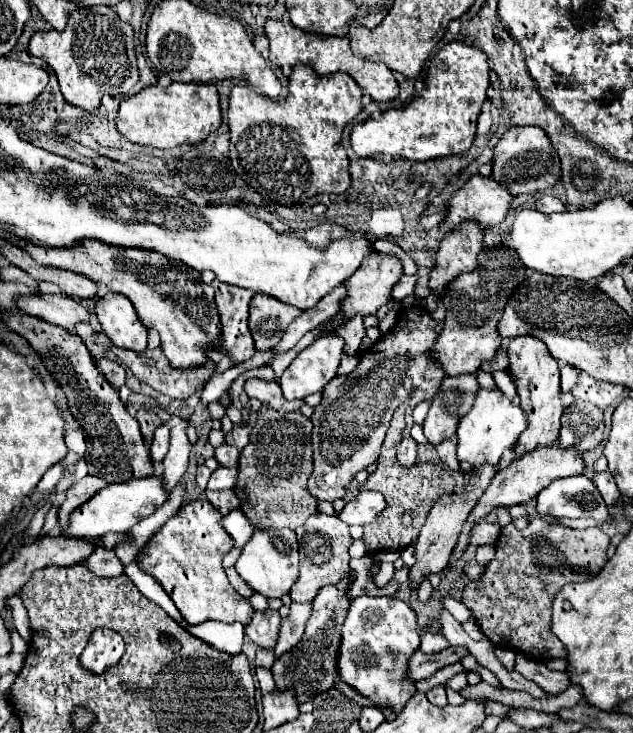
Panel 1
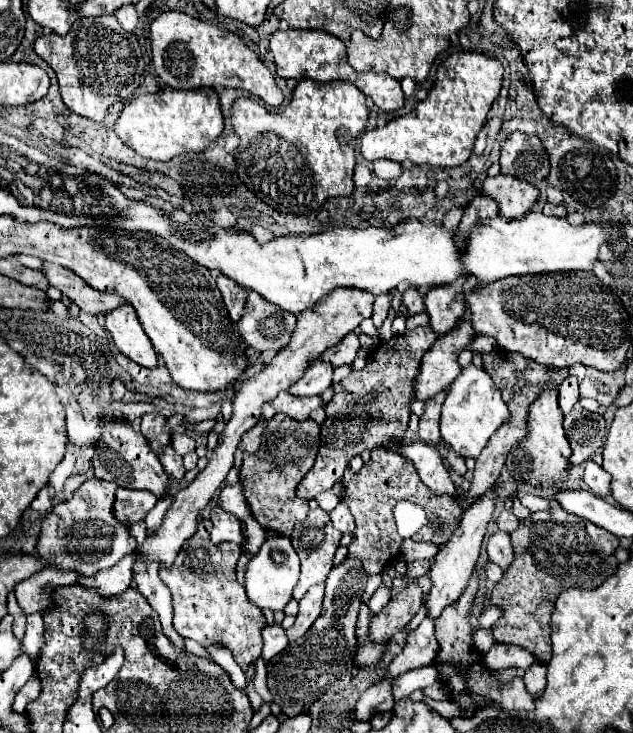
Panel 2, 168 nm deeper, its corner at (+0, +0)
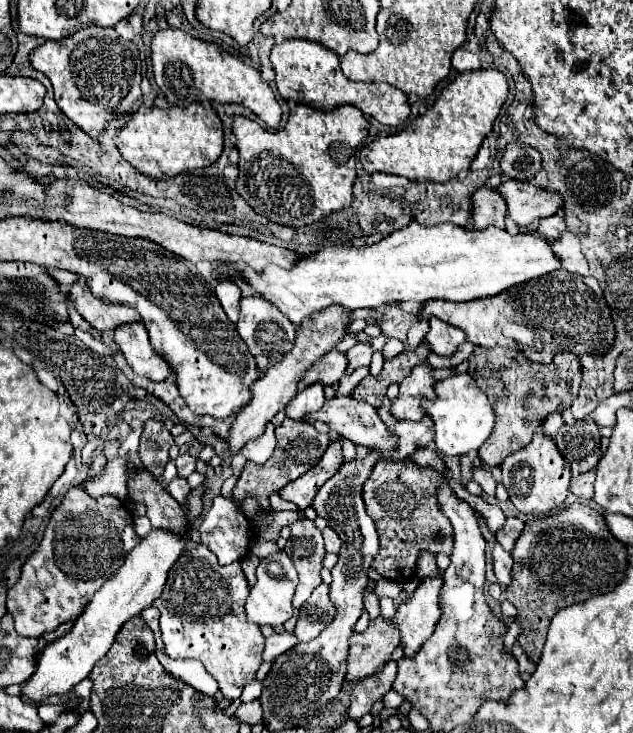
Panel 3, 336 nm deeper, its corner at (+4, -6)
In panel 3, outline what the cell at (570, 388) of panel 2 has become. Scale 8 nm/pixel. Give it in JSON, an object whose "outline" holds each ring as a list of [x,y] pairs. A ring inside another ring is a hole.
{"outline":[[[550,412],[544,420],[544,434],[550,434],[550,436],[556,436],[556,432],[560,430],[560,426],[564,424],[564,416],[562,412]]]}

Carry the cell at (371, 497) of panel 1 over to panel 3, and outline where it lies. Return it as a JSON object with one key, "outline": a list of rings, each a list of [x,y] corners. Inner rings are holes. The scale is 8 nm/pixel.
{"outline":[[[324,528],[322,530],[322,536],[324,536],[324,546],[326,546],[326,550],[328,552],[336,552],[338,554],[338,550],[340,550],[340,544],[342,544],[342,540],[340,540],[340,536],[338,536],[338,532],[334,532],[334,528]]]}

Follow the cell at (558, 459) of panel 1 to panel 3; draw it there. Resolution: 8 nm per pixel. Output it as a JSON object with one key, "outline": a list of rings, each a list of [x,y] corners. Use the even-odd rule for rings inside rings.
{"outline":[[[440,576],[424,578],[416,592],[398,606],[392,622],[398,624],[404,656],[414,656],[414,652],[432,636],[442,616],[442,606],[438,602],[442,584],[444,580]]]}

